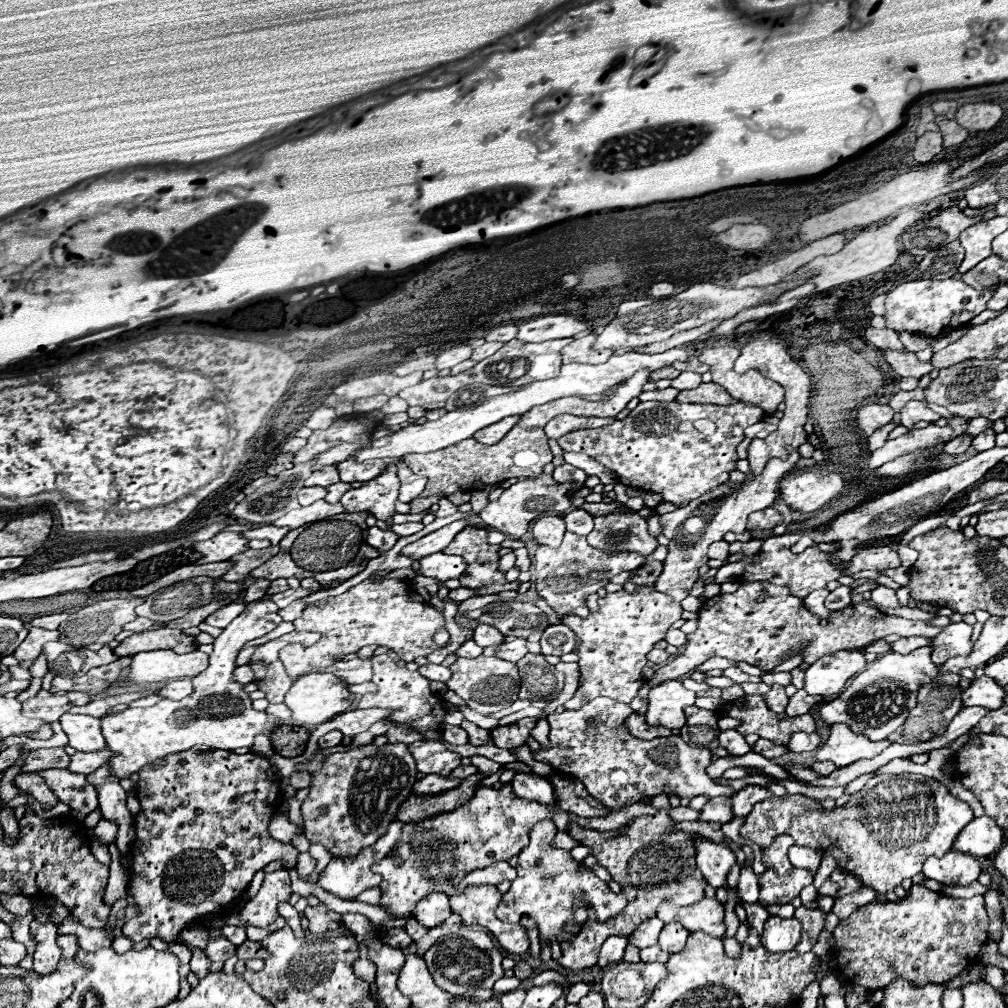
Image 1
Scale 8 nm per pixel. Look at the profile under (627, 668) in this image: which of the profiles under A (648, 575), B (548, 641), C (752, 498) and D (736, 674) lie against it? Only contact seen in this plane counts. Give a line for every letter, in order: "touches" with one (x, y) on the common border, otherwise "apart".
A: touches (638, 587)
B: touches (570, 629)
C: touches (665, 594)
D: apart

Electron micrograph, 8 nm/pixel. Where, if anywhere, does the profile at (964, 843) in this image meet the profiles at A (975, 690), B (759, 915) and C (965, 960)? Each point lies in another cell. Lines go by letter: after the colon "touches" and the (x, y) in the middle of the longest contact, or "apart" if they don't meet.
A: apart
B: apart
C: apart

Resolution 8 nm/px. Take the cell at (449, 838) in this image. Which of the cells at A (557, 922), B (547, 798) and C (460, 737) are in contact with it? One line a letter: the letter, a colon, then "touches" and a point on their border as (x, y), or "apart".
A: touches (530, 832)
B: touches (527, 799)
C: apart

